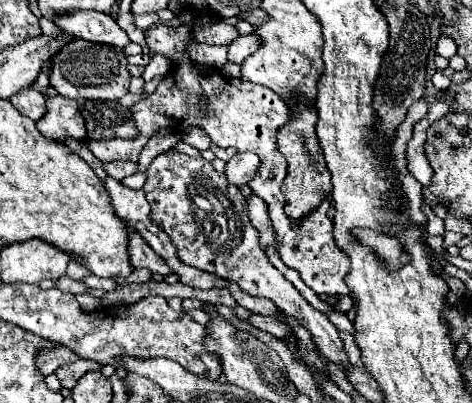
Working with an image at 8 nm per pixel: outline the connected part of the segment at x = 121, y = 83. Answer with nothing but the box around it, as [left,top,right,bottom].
[49,39,129,99]

